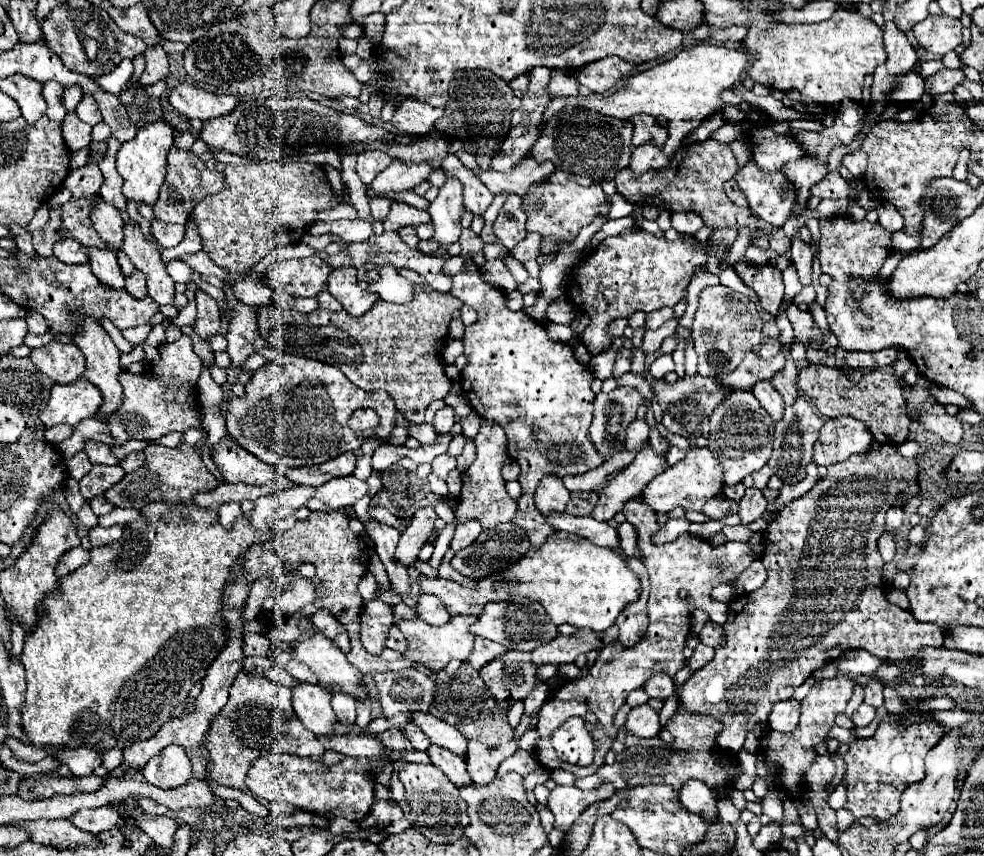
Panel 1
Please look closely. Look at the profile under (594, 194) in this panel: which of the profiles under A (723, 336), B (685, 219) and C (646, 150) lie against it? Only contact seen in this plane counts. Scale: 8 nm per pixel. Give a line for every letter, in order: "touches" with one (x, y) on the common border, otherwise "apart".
A: apart
B: apart
C: apart

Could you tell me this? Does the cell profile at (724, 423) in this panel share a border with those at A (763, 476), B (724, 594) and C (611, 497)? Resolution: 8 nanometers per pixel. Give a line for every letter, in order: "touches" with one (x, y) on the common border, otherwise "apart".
A: touches (752, 473)
B: apart
C: apart

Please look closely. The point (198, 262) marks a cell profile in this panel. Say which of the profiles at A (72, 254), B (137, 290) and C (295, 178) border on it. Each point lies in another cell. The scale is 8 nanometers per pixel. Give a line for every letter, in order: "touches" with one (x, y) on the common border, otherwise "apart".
A: apart
B: apart
C: touches (216, 264)

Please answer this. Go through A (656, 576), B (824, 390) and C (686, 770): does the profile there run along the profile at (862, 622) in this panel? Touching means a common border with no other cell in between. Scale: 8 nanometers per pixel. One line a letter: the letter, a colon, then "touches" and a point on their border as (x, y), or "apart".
A: touches (726, 614)
B: touches (889, 443)
C: touches (717, 734)

